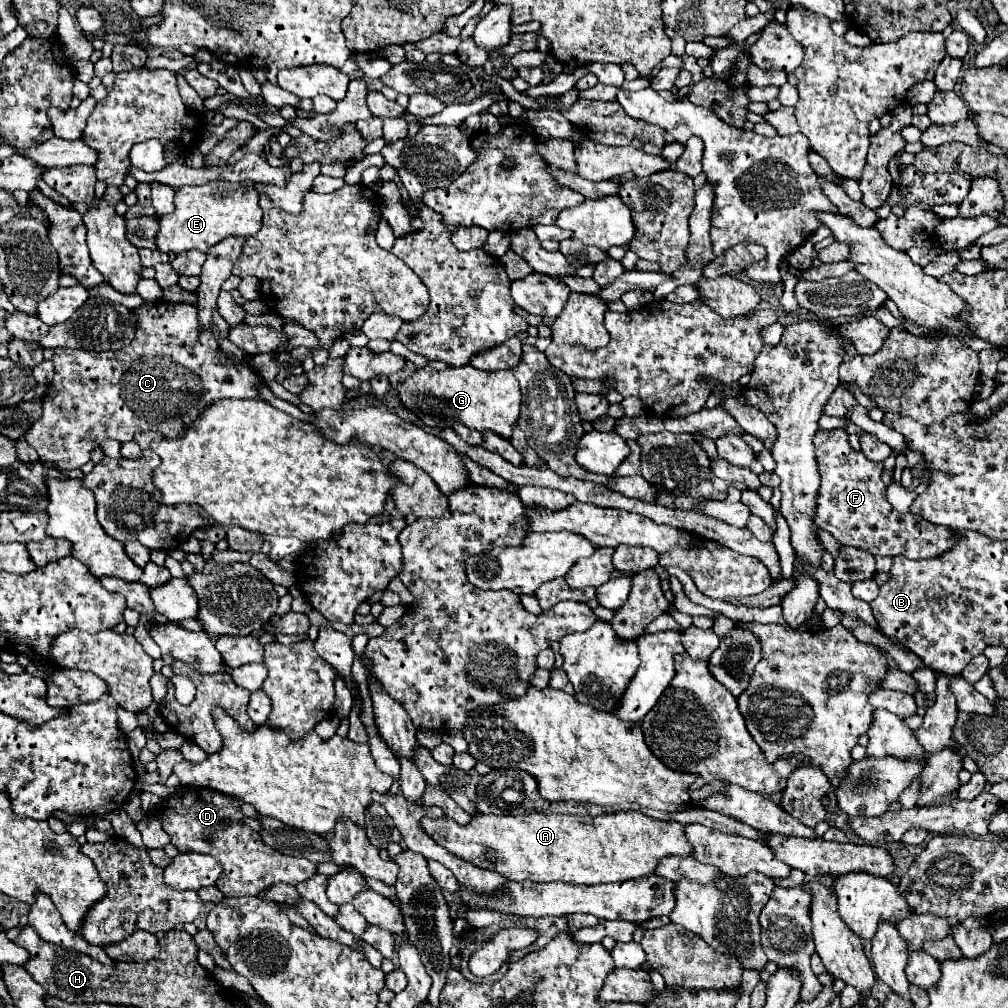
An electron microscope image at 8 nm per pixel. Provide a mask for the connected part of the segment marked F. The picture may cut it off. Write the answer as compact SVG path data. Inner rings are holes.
M821 429L815 435L815 449L821 473L815 521L841 545L851 545L871 555L903 555L907 559L931 559L951 549L955 539L947 527L919 519L915 521L911 513L901 515L891 507L885 499L885 483L881 481L883 463L873 463L861 451L855 451L847 441L845 429Z

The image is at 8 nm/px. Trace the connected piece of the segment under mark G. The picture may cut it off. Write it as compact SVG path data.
M473 365L463 369L417 369L397 387L401 403L411 409L427 427L443 429L463 423L477 431L495 431L497 435L511 439L513 429L521 415L521 391L513 373L479 373Z

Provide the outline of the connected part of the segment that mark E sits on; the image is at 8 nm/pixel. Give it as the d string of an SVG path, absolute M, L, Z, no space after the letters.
M211 181L207 185L187 185L177 189L175 213L159 217L157 247L167 253L183 253L199 249L207 253L209 247L217 245L227 237L253 237L261 231L263 209L259 207L259 193L253 181Z

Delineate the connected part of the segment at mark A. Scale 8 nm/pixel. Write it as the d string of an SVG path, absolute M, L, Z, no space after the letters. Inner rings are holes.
M619 811L597 817L579 817L579 815L559 815L559 813L525 813L517 817L507 815L479 815L469 821L469 825L457 825L449 817L421 821L425 833L433 837L441 847L453 855L469 861L481 869L497 871L509 881L563 881L571 885L599 885L599 883L617 883L633 881L639 877L649 877L655 873L657 865L665 857L689 857L693 855L691 843L685 839L685 827L677 821L659 821L641 811Z

